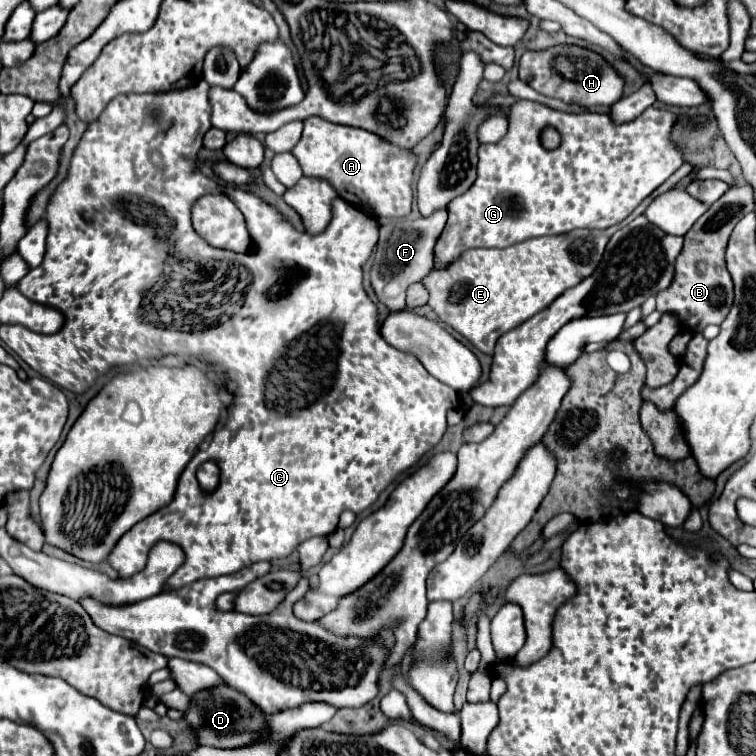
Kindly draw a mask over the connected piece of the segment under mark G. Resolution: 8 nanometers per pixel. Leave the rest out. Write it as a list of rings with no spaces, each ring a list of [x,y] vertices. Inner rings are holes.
[[[518,100],[512,110],[510,110],[510,128],[508,128],[508,134],[496,142],[496,144],[482,144],[478,148],[478,156],[480,156],[480,162],[478,162],[478,178],[476,182],[468,188],[468,192],[456,196],[450,204],[448,204],[448,224],[442,232],[442,236],[438,238],[436,242],[436,248],[434,248],[434,266],[432,270],[444,270],[448,268],[448,264],[456,262],[458,256],[470,248],[506,248],[506,246],[512,246],[512,244],[518,244],[518,242],[524,242],[524,240],[530,240],[530,238],[536,238],[536,236],[554,236],[554,234],[566,234],[570,230],[576,230],[576,228],[596,228],[596,230],[606,230],[610,226],[616,226],[620,224],[624,218],[630,216],[630,212],[646,198],[650,196],[664,180],[668,180],[680,166],[682,166],[682,154],[672,146],[670,142],[670,128],[674,124],[674,114],[666,112],[666,110],[656,110],[656,108],[648,108],[644,110],[636,120],[632,122],[626,122],[626,124],[612,124],[612,120],[608,118],[608,114],[600,114],[600,112],[578,112],[578,114],[572,114],[572,112],[562,112],[562,110],[554,110],[546,104],[540,104],[540,102],[532,102],[532,100]],[[546,126],[554,126],[558,132],[560,132],[560,146],[554,148],[554,150],[548,150],[542,146],[542,140],[540,140],[540,134]]]

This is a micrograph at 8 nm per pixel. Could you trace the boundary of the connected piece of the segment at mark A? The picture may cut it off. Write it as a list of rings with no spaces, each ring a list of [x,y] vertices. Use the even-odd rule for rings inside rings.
[[[312,116],[304,120],[302,138],[292,148],[292,154],[300,162],[304,176],[328,180],[340,198],[344,198],[348,204],[356,208],[368,208],[368,212],[374,218],[404,218],[412,212],[412,198],[414,198],[412,178],[414,178],[416,160],[418,160],[418,156],[412,150],[400,150],[400,146],[392,146],[392,142],[384,142],[380,136],[368,130],[342,126],[342,124],[334,124],[318,116]]]

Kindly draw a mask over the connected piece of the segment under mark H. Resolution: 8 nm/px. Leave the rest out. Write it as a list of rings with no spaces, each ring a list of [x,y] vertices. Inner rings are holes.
[[[554,46],[542,52],[524,52],[520,58],[520,80],[542,96],[558,98],[566,104],[576,104],[582,108],[612,106],[622,98],[624,86],[624,80],[606,64],[602,56],[578,46]],[[554,66],[568,66],[568,78],[562,76]]]

